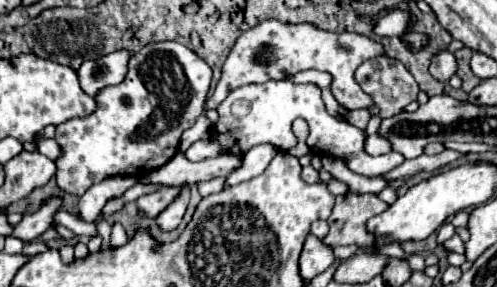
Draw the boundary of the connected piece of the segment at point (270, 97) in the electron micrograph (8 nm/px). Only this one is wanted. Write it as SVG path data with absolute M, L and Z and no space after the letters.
M268 80L266 84L246 84L232 90L224 102L216 108L220 118L214 124L214 138L220 144L220 152L244 156L250 148L258 144L272 144L274 148L288 152L296 146L296 136L292 132L292 122L304 118L308 122L308 148L318 156L334 156L348 162L348 168L362 176L382 176L404 162L404 156L398 152L388 152L382 156L368 156L364 152L364 132L346 120L332 118L322 102L320 88L316 84L294 84L290 80Z

